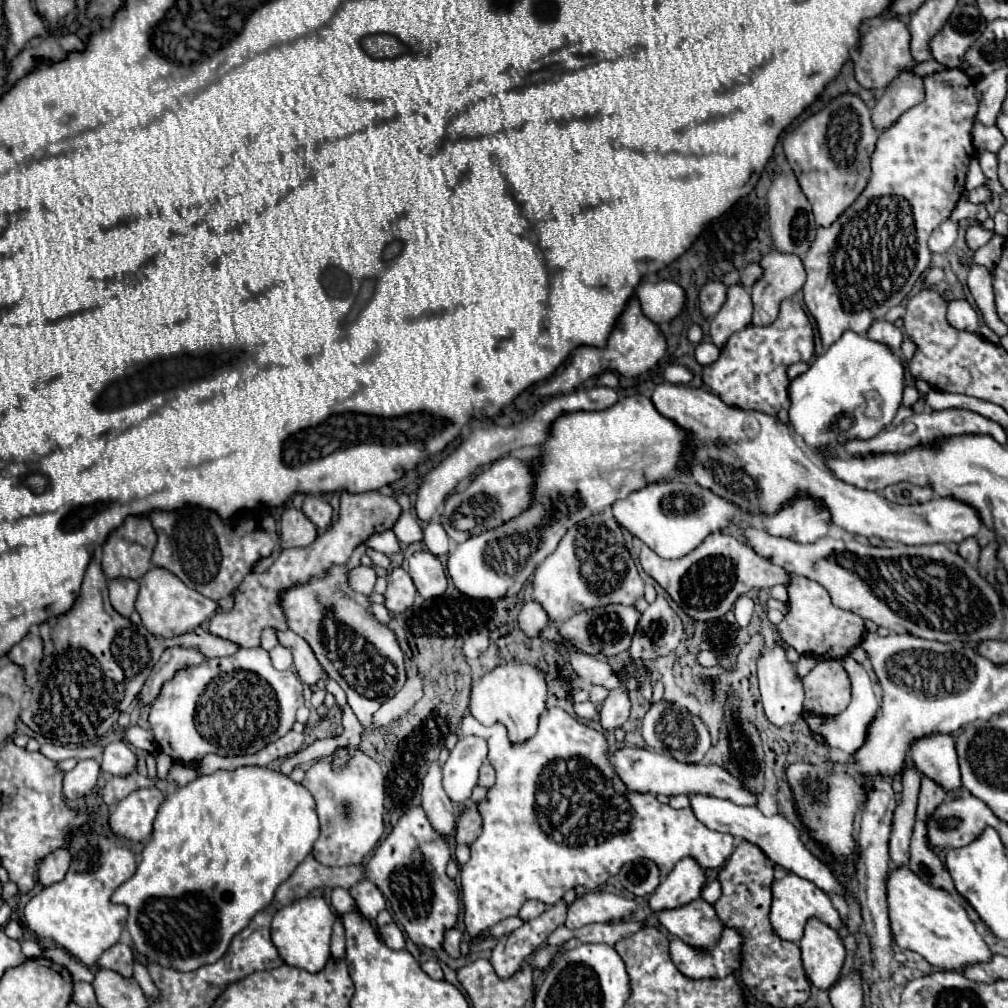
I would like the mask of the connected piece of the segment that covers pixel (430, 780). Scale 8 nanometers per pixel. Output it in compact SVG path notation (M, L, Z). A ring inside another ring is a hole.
M434 761L428 767L428 773L422 781L422 807L430 823L434 825L434 829L440 835L450 837L450 833L454 831L456 819L454 819L452 801L442 787L442 765L438 761Z

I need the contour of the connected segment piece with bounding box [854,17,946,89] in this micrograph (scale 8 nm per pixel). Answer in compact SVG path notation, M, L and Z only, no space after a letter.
M886 19L882 25L878 27L870 27L862 37L860 37L860 55L858 61L854 63L854 73L856 73L856 81L866 87L866 89L884 89L892 79L896 79L904 70L912 70L915 74L925 77L936 73L936 71L944 71L946 67L942 67L934 58L916 63L910 55L910 33L908 27L900 21L900 19Z

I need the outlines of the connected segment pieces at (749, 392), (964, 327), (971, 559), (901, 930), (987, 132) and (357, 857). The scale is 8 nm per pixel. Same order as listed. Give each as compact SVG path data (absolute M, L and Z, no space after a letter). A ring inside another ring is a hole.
M784 299L780 305L780 315L772 325L768 327L748 325L736 331L722 347L720 359L704 367L702 379L710 387L710 391L730 407L778 415L778 411L788 403L790 379L786 375L786 369L792 363L808 361L812 355L814 355L812 325L798 301Z
M954 299L948 305L948 323L958 331L970 331L976 333L980 327L980 319L976 311L970 307L964 299Z
M974 537L970 539L964 539L958 547L958 555L962 555L962 559L966 559L970 565L976 565L978 563L978 557L980 557L980 545Z
M908 867L890 871L888 907L896 945L920 953L934 967L962 973L968 965L988 963L992 959L992 951L984 943L982 935L976 931L976 925L970 921L962 903L946 891L930 887Z
M978 121L974 123L974 129L972 129L972 143L974 143L974 147L996 153L1004 145L1004 141L1006 139L1004 139L1002 131L996 125L986 127L986 125L978 123Z
M346 747L350 761L334 771L328 757L318 759L308 771L302 785L314 795L316 811L320 817L320 837L314 843L314 859L322 865L346 867L348 863L360 865L368 857L384 833L384 775L368 755L360 749ZM348 807L348 813L344 813Z

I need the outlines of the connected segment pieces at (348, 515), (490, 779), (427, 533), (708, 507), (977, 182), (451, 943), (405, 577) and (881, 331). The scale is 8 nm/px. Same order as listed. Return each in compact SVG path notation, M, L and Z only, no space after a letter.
M342 491L340 497L340 511L338 511L338 521L332 523L324 533L316 537L310 547L294 547L294 549L284 549L268 573L250 573L246 579L240 583L238 593L236 593L236 605L232 611L218 611L210 619L210 633L228 639L236 643L238 647L260 647L260 635L264 627L274 627L274 629L286 629L286 619L282 615L282 609L278 607L278 595L294 587L298 583L306 583L312 577L322 577L328 567L346 563L352 555L352 551L364 543L372 533L388 531L400 517L400 505L396 503L394 497L380 495L378 491L368 491L368 493L348 493Z
M484 761L482 769L480 769L480 779L478 779L478 785L486 787L486 789L490 789L490 787L494 785L494 769L492 769L492 765L490 765L488 761Z
M430 521L428 527L424 529L424 545L428 547L430 553L442 557L448 555L448 547L450 547L450 539L446 535L446 531L442 529L442 525L438 521Z
M674 479L648 485L626 499L614 501L612 511L622 527L626 527L634 537L642 539L660 557L678 559L696 549L708 533L724 529L738 507L712 491L702 489L690 479Z
M972 159L970 161L970 169L968 169L968 175L966 175L966 189L968 187L982 187L986 183L986 177L984 177L984 173L982 173L982 169L978 167L978 163Z
M458 927L446 929L442 947L448 951L448 955L450 955L450 957L460 957L460 949L458 949L458 945L460 945L460 941L462 941L462 939L464 939L464 935L462 935L462 931L460 931Z
M402 567L392 569L392 573L388 575L388 589L386 589L384 597L386 597L386 607L392 613L402 613L404 609L408 609L414 603L416 587L414 587L408 571L404 571Z
M876 319L870 325L870 329L868 329L868 337L874 339L874 341L880 341L884 345L888 345L894 351L898 351L900 343L902 343L902 331L894 323L890 323L886 319Z

